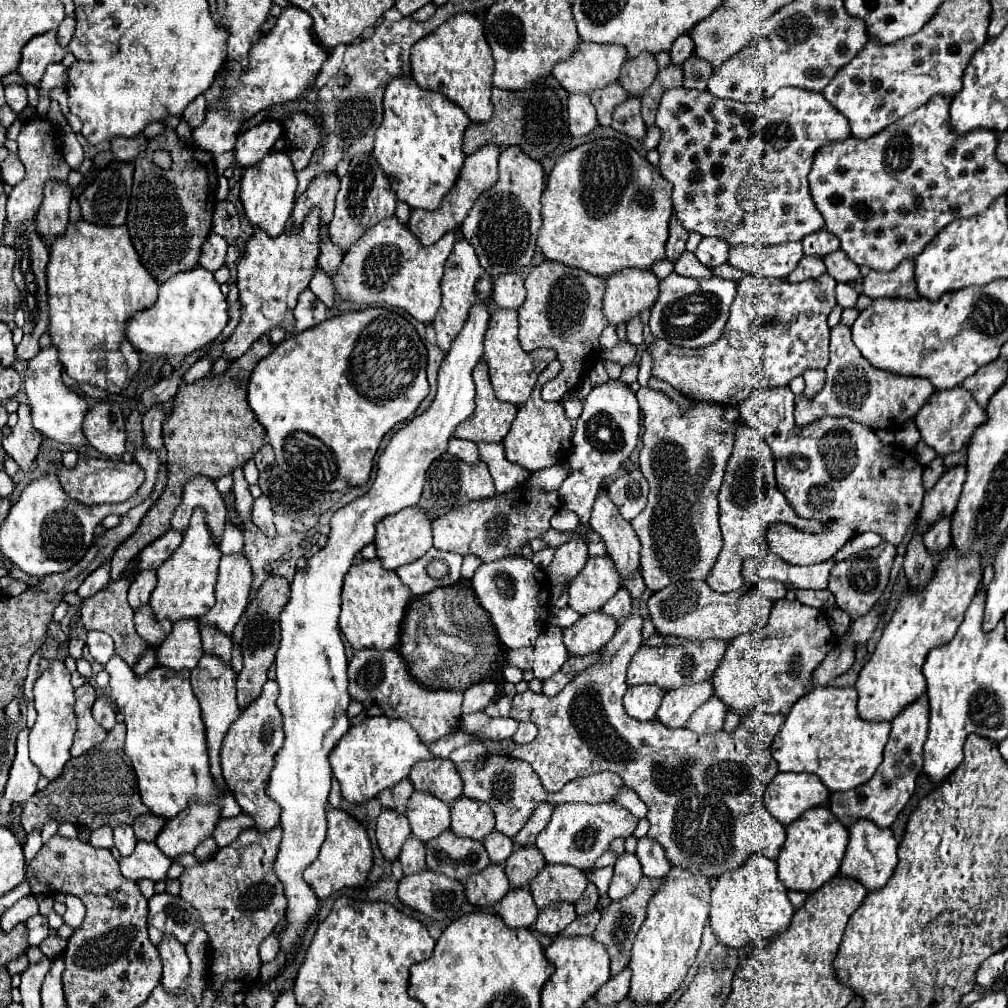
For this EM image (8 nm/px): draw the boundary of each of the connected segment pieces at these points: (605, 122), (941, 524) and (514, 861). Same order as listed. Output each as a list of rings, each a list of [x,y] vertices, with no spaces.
[[[610,84],[608,88],[602,88],[600,92],[592,92],[590,100],[598,112],[598,122],[600,126],[610,126],[612,122],[612,112],[618,104],[622,104],[628,98],[628,94],[624,92],[624,88],[620,88],[620,84]]]
[[[950,518],[938,520],[926,534],[924,534],[924,546],[930,554],[940,554],[950,544]]]
[[[520,846],[506,860],[504,872],[512,888],[526,888],[544,866],[544,856],[536,850],[536,846]]]

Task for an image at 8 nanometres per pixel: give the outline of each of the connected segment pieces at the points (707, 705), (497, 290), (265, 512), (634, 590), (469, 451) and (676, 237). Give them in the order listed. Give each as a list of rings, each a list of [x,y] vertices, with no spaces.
[[[710,696],[688,720],[686,728],[696,732],[696,734],[714,734],[718,730],[722,730],[724,726],[724,716],[726,716],[728,708],[722,700],[718,700],[716,696]]]
[[[506,274],[506,276],[500,276],[494,280],[492,300],[500,308],[518,310],[524,304],[524,298],[526,298],[526,288],[518,274]]]
[[[260,496],[254,500],[254,508],[252,508],[252,522],[268,536],[268,538],[276,538],[276,526],[274,526],[274,512],[270,506],[270,500],[266,496]]]
[[[638,574],[638,576],[634,576],[634,578],[628,582],[628,592],[630,592],[632,600],[640,598],[644,590],[646,590],[646,586],[644,586],[644,580],[642,580],[642,576],[640,576],[640,574]]]
[[[450,438],[448,442],[448,452],[458,456],[460,460],[468,462],[468,464],[480,464],[482,458],[478,454],[478,444],[470,442],[470,440],[460,440],[460,438]]]
[[[674,216],[670,220],[670,238],[666,242],[666,258],[670,262],[676,262],[682,256],[682,252],[686,248],[686,240],[688,240],[688,232],[684,232],[684,228],[680,228],[676,224],[676,216]]]

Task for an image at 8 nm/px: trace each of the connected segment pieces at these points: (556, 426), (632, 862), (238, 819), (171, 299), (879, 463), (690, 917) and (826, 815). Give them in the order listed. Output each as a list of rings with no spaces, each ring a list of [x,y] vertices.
[[[552,360],[540,374],[538,382],[536,382],[536,388],[532,390],[532,396],[526,400],[524,406],[518,408],[518,414],[512,422],[512,428],[510,432],[506,434],[504,438],[504,450],[506,450],[506,458],[514,464],[520,464],[524,466],[526,470],[534,472],[534,470],[542,470],[542,468],[548,468],[548,466],[554,466],[554,464],[560,464],[564,462],[564,458],[568,456],[571,450],[571,438],[573,435],[573,428],[571,421],[568,420],[568,416],[564,414],[564,408],[560,402],[544,402],[540,398],[540,390],[542,386],[556,378],[562,370],[562,362],[560,360]]]
[[[624,852],[616,864],[614,864],[614,876],[608,888],[608,896],[612,902],[622,900],[624,896],[630,896],[636,888],[636,884],[640,882],[642,872],[640,872],[640,862],[636,860],[634,854]]]
[[[238,814],[234,818],[222,818],[214,830],[214,842],[222,848],[228,846],[244,828],[254,828],[254,818],[250,814]]]
[[[202,266],[180,272],[164,282],[158,300],[150,310],[138,312],[126,326],[126,336],[140,352],[154,356],[188,356],[206,348],[228,324],[228,302],[214,280],[214,274]]]
[[[788,385],[784,388],[756,390],[748,400],[738,404],[740,420],[748,426],[756,426],[762,432],[762,438],[772,448],[772,454],[776,458],[778,488],[786,496],[786,500],[790,502],[794,512],[802,518],[826,522],[828,532],[806,534],[806,532],[796,530],[787,524],[774,524],[766,534],[769,550],[776,552],[790,564],[812,566],[812,564],[824,562],[828,556],[836,554],[852,536],[868,532],[868,530],[880,534],[882,540],[898,546],[904,540],[904,536],[908,534],[912,522],[916,520],[922,498],[924,498],[924,486],[922,486],[924,466],[914,458],[912,452],[904,452],[902,448],[882,444],[872,428],[862,426],[848,418],[824,416],[804,428],[796,428],[794,414],[792,414],[794,403],[795,395]]]
[[[672,868],[648,904],[648,916],[634,940],[632,958],[628,968],[632,970],[628,998],[636,1004],[662,1004],[684,982],[690,966],[696,960],[700,948],[702,928],[708,922],[710,882],[704,876],[692,876]]]
[[[810,808],[804,812],[796,824],[788,826],[788,838],[782,846],[780,856],[776,858],[778,866],[778,878],[788,890],[796,892],[814,892],[818,890],[824,882],[832,880],[842,864],[844,852],[848,846],[848,830],[832,816],[830,808]]]

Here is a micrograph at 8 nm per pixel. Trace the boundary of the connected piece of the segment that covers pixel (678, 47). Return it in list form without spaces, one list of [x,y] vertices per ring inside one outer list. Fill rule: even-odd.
[[[688,34],[680,36],[680,40],[676,40],[676,44],[670,48],[670,64],[678,64],[680,66],[686,58],[690,58],[692,48],[694,48],[694,44],[692,44],[690,36]]]

